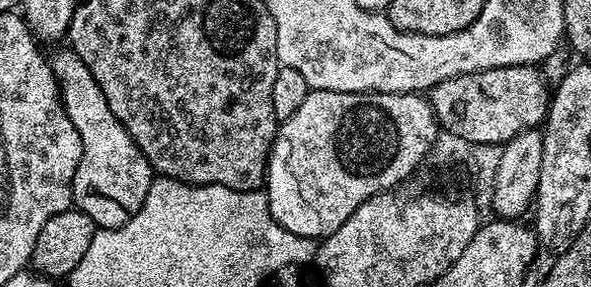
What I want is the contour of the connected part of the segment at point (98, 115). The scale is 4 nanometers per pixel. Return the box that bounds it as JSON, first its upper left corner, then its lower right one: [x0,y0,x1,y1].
[47,46,155,228]

